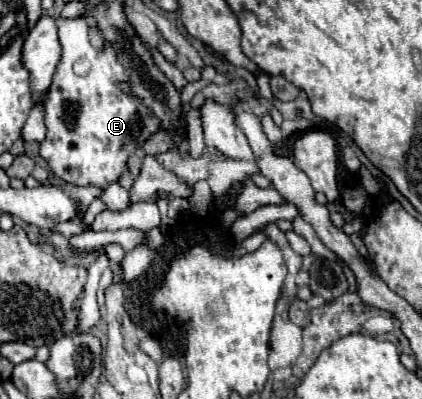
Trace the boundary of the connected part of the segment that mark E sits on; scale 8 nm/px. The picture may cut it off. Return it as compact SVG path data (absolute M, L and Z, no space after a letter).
M56 18L58 36L62 44L62 60L56 68L56 74L50 84L46 110L46 140L40 144L42 158L50 164L50 170L56 172L68 184L74 186L100 186L106 188L112 182L118 182L122 170L126 168L128 156L142 146L152 134L160 130L160 122L140 100L124 96L116 86L118 80L124 80L124 68L116 60L112 48L96 50L88 40L88 28L94 20L88 18Z

